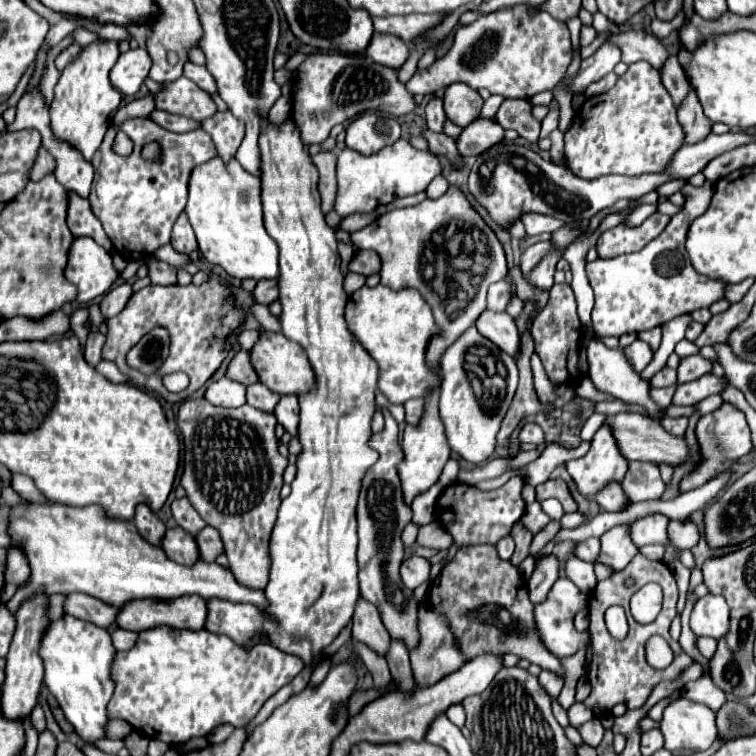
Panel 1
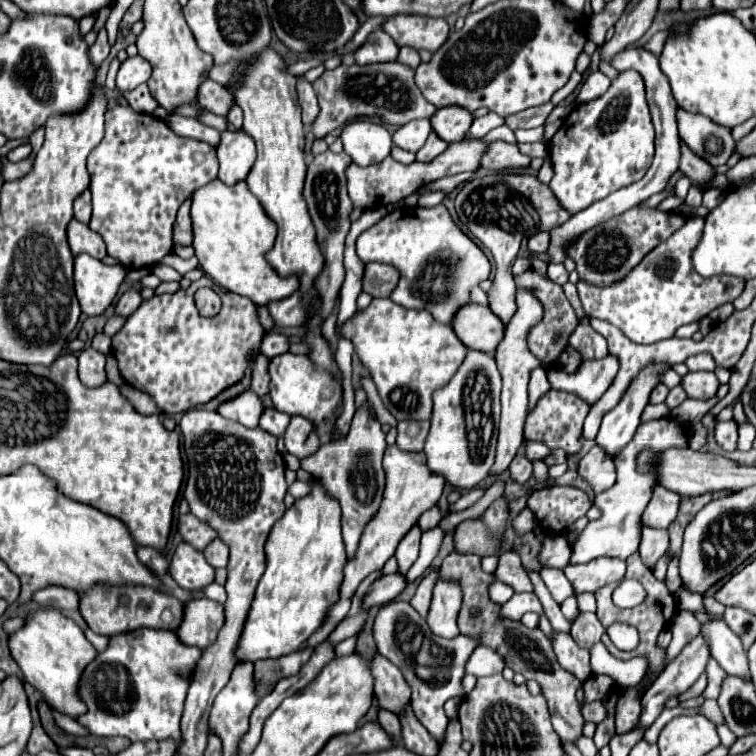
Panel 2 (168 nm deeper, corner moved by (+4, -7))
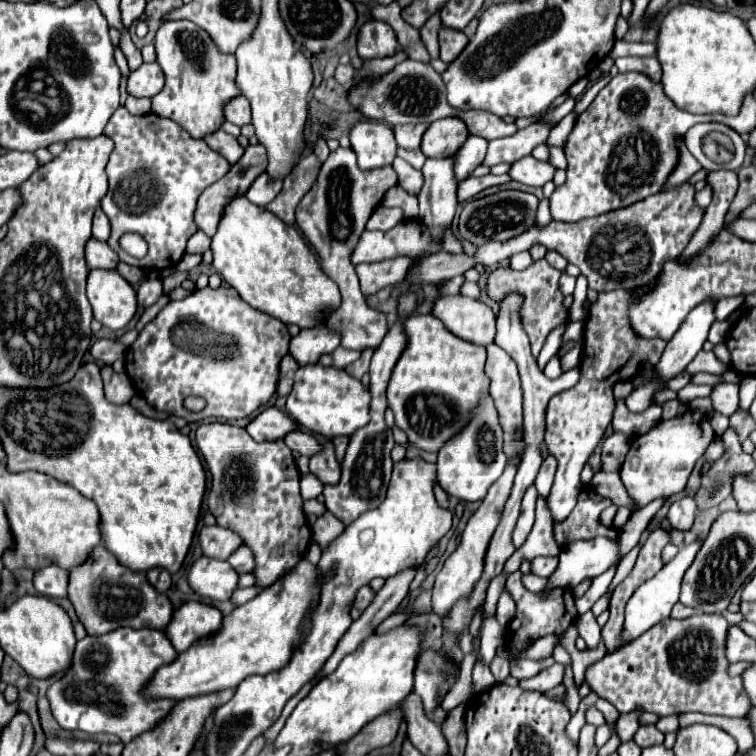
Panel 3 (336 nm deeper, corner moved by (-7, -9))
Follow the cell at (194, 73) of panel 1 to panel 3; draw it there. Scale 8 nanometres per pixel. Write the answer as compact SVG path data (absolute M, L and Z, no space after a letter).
M236 96L224 104L224 116L228 122L244 126L250 122L250 102L244 96Z

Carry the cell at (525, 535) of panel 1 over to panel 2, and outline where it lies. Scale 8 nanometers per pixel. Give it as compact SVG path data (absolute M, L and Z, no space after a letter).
M507 552L507 554L501 554L499 558L499 566L495 570L495 576L505 582L507 586L513 588L513 592L535 592L519 556L515 552Z

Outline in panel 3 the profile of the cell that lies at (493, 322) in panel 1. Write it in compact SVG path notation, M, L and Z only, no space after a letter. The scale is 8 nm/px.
M466 296L438 298L432 314L440 318L452 334L472 344L488 346L496 338L496 314L480 300Z

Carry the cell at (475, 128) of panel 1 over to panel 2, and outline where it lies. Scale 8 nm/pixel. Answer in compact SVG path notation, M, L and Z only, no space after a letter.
M493 142L489 150L485 152L481 166L487 170L507 170L507 168L529 168L531 158L521 154L517 146L507 144L507 142Z

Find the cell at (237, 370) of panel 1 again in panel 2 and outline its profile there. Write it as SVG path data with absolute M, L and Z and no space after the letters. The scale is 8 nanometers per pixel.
M259 354L253 362L253 382L251 390L257 396L265 396L269 392L269 358Z

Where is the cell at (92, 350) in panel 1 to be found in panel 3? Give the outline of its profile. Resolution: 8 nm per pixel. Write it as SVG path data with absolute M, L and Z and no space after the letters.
M102 366L102 380L104 394L112 404L126 404L132 398L134 386L126 372L114 372L112 366Z

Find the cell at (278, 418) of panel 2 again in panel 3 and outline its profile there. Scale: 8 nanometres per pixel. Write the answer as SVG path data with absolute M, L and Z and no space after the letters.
M300 428L288 432L288 434L284 436L284 442L286 442L286 446L288 446L290 450L300 452L302 456L312 456L312 454L316 454L316 452L320 450L318 438L316 438L314 434L310 434L310 432L300 430Z

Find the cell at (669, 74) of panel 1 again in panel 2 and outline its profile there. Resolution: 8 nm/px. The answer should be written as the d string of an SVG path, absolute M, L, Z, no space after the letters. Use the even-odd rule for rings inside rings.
M681 108L677 110L677 122L679 122L679 136L689 146L689 150L693 150L701 158L707 158L711 162L711 166L727 164L727 160L733 154L733 144L735 144L735 140L731 136L731 128L721 128L719 124L713 124L713 120L705 120L705 116L695 116ZM711 134L723 140L723 154L713 156L713 154L705 152L703 138L707 138Z

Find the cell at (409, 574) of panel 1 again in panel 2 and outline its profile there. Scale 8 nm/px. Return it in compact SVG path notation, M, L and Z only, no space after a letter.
M401 574L383 576L383 578L375 580L371 584L371 588L367 590L367 594L363 598L363 604L361 604L361 610L369 610L373 606L387 604L389 600L399 596L403 590L405 590L405 576L401 576Z

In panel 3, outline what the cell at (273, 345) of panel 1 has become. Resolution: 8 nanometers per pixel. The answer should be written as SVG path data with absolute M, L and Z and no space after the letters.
M306 364L296 370L292 392L286 400L286 412L310 432L316 432L324 438L332 436L350 436L354 430L368 422L368 404L370 392L362 386L362 382L350 376L346 370L338 370L334 366Z

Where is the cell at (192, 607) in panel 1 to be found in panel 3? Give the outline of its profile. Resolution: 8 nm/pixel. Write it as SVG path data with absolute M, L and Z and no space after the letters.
M104 546L96 550L96 554L92 554L92 558L80 566L80 570L70 570L68 596L90 636L100 636L122 626L164 630L174 614L170 598L166 594L158 594L144 572L134 572L120 566L120 562L108 550L104 550Z

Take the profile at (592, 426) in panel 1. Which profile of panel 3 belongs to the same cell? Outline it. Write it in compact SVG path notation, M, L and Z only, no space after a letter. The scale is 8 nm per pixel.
M728 298L724 302L718 302L716 304L716 310L714 310L716 320L726 320L742 302L744 302L744 298Z

